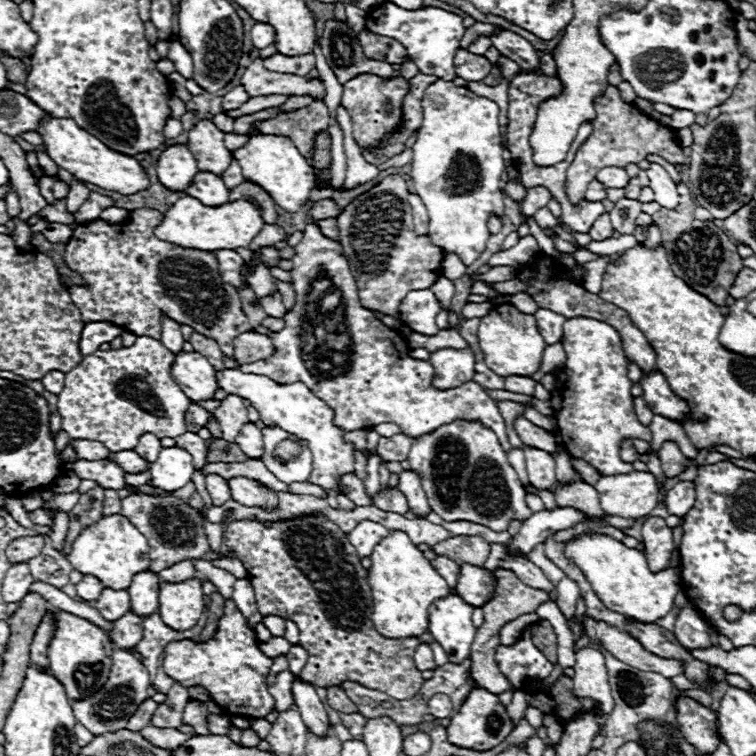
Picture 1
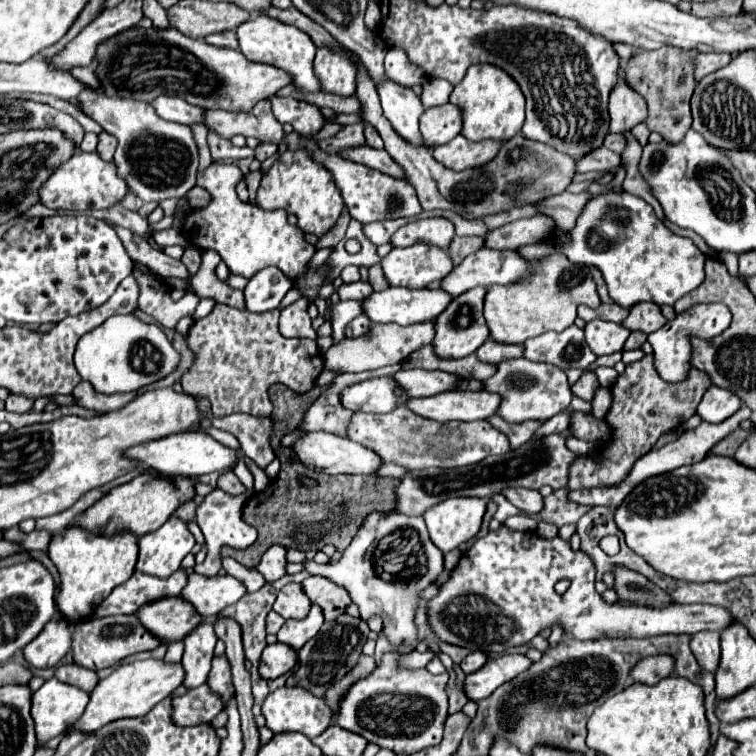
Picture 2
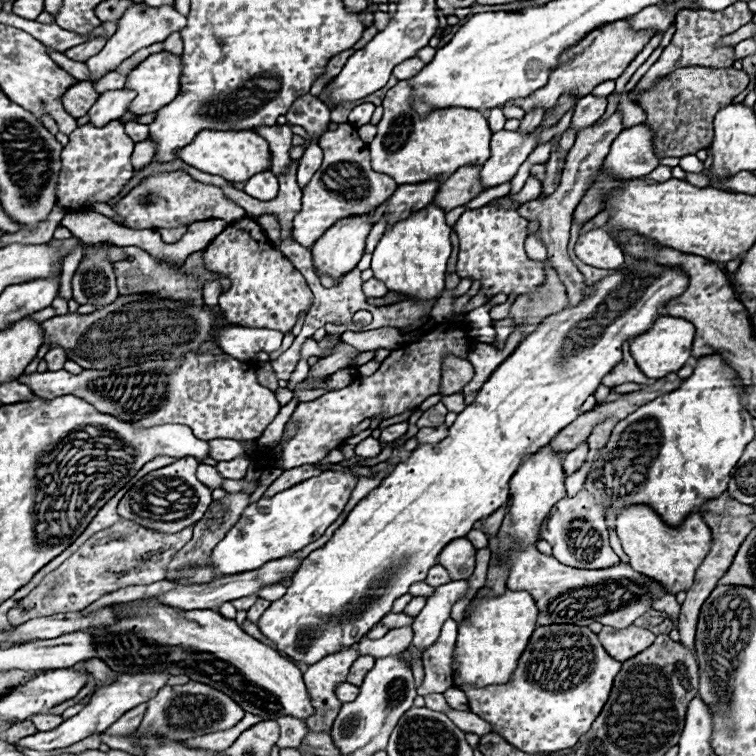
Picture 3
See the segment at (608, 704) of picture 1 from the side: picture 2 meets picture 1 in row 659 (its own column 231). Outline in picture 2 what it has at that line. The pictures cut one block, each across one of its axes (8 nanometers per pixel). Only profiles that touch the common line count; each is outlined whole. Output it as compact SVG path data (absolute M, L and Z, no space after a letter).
M194 572L188 576L188 584L180 596L188 600L202 618L210 618L238 602L244 594L246 588L234 576L202 576Z

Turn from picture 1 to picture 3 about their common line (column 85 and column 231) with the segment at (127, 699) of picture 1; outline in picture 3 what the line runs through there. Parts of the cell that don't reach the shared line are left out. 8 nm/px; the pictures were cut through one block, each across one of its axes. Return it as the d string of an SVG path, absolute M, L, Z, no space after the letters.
M188 682L182 686L164 686L154 698L146 702L146 706L148 708L142 718L142 724L138 726L138 732L152 732L168 740L188 740L202 734L226 730L240 722L246 714L242 712L242 708L238 708L238 704L234 704L234 700L230 700L230 696L198 682Z

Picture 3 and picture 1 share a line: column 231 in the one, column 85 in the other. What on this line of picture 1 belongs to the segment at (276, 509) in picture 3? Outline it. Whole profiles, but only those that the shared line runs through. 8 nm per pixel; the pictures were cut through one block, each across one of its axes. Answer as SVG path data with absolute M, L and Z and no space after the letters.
M102 516L96 524L82 530L82 534L72 544L68 560L74 566L74 570L96 576L98 580L102 580L106 588L130 588L134 574L146 572L150 568L148 540L130 524L126 516Z

